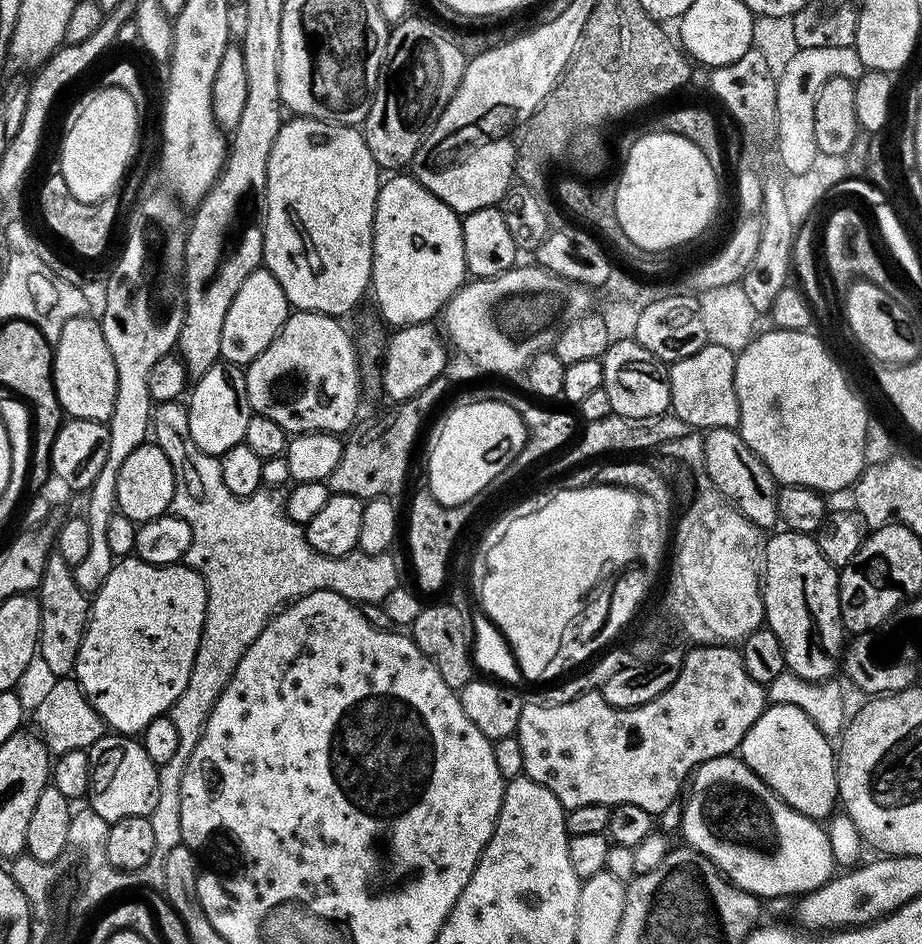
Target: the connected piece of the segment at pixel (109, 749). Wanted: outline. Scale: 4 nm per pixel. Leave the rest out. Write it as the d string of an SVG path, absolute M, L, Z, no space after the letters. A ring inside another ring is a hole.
M105 734L87 749L87 754L92 763L92 781L86 800L95 814L111 825L122 818L148 817L152 813L158 802L160 770L139 739L128 734Z

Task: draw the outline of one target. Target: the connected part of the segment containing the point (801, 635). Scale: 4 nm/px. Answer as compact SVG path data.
M787 530L772 535L767 537L762 557L766 626L782 646L787 671L804 680L831 681L841 667L846 647L846 629L840 621L837 565L824 557L812 536Z

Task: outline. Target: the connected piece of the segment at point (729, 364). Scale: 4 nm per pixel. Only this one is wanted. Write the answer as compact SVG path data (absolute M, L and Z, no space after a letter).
M709 342L694 354L671 361L668 368L671 413L682 418L689 429L735 429L740 423L740 407L736 393L737 353L727 349L722 342Z

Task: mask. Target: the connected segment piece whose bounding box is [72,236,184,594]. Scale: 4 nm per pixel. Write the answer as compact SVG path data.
M140 236L140 240L126 240L123 247L119 257L128 260L128 268L117 268L114 263L111 265L108 285L104 288L104 313L98 316L106 346L110 346L110 355L114 357L114 370L118 370L114 410L106 422L110 430L110 451L106 454L106 466L102 466L98 478L94 478L92 487L86 493L90 551L72 569L80 589L89 594L95 594L102 582L106 582L106 574L110 574L114 563L106 539L106 526L110 526L110 518L114 518L118 511L118 470L122 470L122 462L126 462L126 458L130 458L130 454L134 454L134 450L145 444L150 436L154 411L148 383L150 372L158 354L171 353L176 348L184 317L184 257L181 241L173 238L168 243L168 256L160 256L160 252L148 252L152 244L148 244L144 236Z

